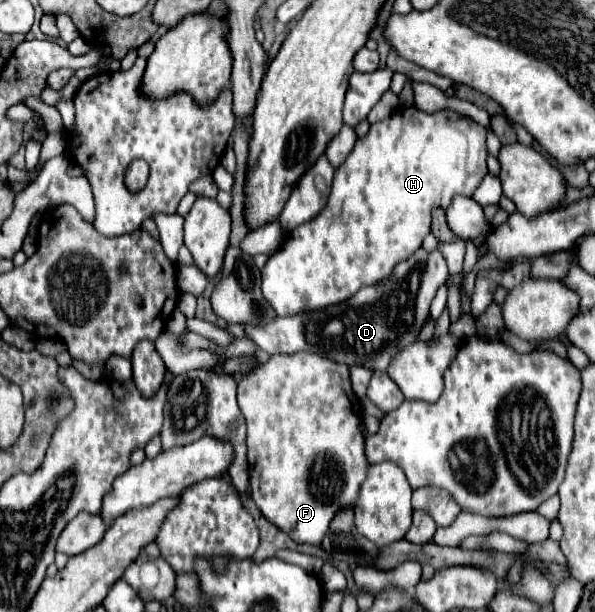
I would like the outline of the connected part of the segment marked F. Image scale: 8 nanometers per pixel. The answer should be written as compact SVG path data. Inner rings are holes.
M301 351L297 355L273 355L267 363L263 363L261 367L257 367L253 371L253 375L247 375L239 381L237 387L237 401L239 407L245 415L247 421L247 457L249 457L249 475L251 475L251 487L253 487L253 501L259 507L259 511L263 513L263 517L273 523L275 527L279 527L281 531L285 531L293 541L297 543L311 543L311 545L319 545L323 535L329 529L331 519L335 517L335 513L343 507L343 505L353 505L359 493L359 487L365 479L365 471L367 471L367 459L365 459L365 439L361 433L361 411L359 411L359 399L355 397L353 389L351 389L351 381L349 381L349 367L345 367L343 363L333 363L331 359L325 359L323 355L317 353L309 353L309 351Z

